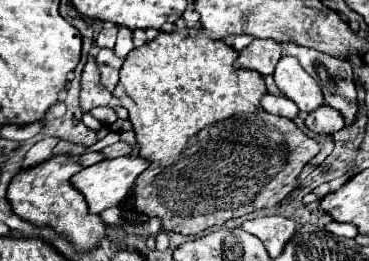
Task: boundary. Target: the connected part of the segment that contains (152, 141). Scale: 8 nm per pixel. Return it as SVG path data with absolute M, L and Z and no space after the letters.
M177 29L173 32L161 32L157 34L155 40L143 44L141 48L133 48L123 66L121 66L121 80L113 90L113 96L121 100L121 104L129 110L129 122L133 124L133 130L137 134L137 144L141 146L139 154L143 158L147 158L151 164L149 168L137 178L135 182L135 206L139 212L147 214L147 216L159 216L163 220L163 230L175 230L179 234L201 234L203 230L211 228L211 226L221 226L223 222L231 220L231 218L239 218L245 216L249 212L261 210L261 208L271 208L275 204L279 204L289 192L293 192L297 188L297 176L303 170L303 166L319 154L319 142L315 138L309 138L305 132L301 132L295 122L279 118L279 116L271 116L269 112L265 112L261 108L261 98L267 94L265 88L265 80L261 78L261 74L257 74L255 70L241 70L235 66L237 60L237 52L227 46L223 40L213 40L209 36L201 36L202 30L196 29Z

